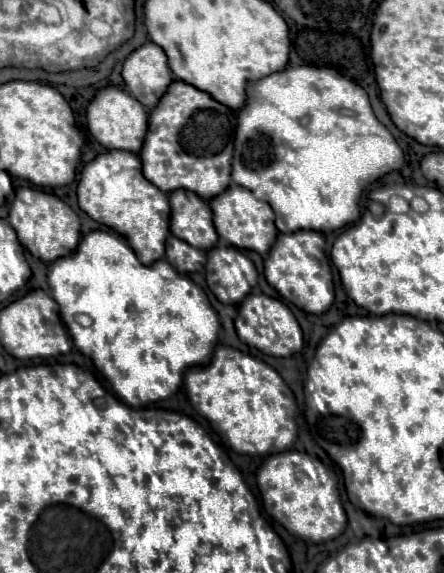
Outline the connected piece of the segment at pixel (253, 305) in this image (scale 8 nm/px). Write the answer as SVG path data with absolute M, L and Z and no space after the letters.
M250 294L242 304L240 304L240 314L238 314L240 322L236 322L236 332L238 338L264 352L270 356L292 356L302 348L302 330L294 318L294 314L288 310L288 306L284 306L280 300L264 296L264 294Z

